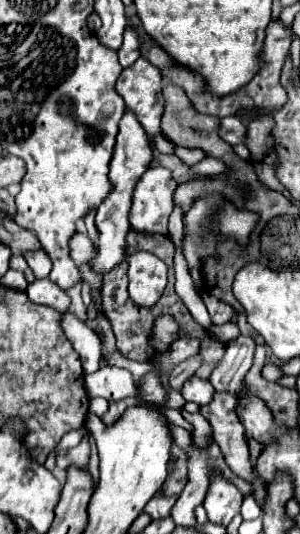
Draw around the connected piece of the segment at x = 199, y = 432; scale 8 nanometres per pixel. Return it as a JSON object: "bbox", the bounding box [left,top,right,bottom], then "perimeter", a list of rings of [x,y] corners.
{"bbox":[182,411,212,449],"perimeter":[[[182,411],[184,419],[190,421],[194,425],[194,433],[192,433],[192,439],[194,439],[194,445],[198,445],[200,449],[206,449],[206,445],[210,445],[210,439],[212,439],[212,431],[210,431],[210,423],[200,415],[200,413],[188,413],[188,411]]]}

